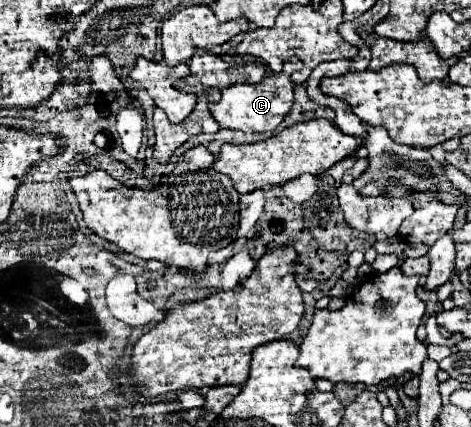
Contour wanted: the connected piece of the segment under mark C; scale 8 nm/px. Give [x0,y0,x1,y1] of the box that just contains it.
[209,71,293,133]

